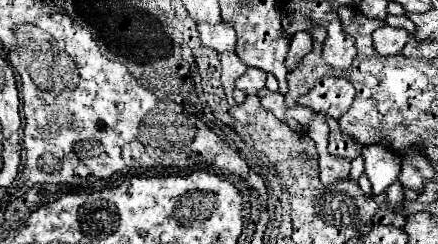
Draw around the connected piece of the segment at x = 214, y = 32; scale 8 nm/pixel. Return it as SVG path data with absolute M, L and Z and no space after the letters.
M198 24L198 32L202 38L202 44L216 50L216 52L234 52L234 42L236 42L236 34L234 28L230 24Z

